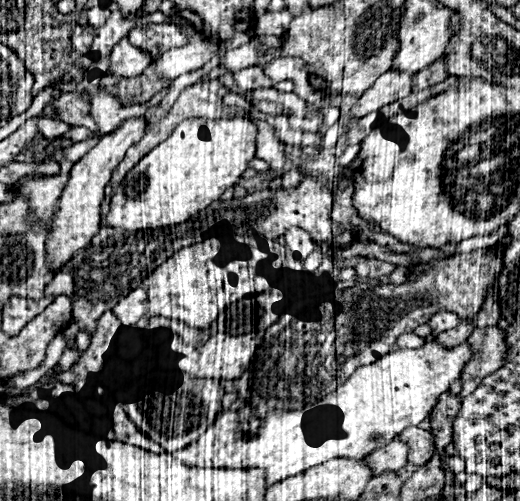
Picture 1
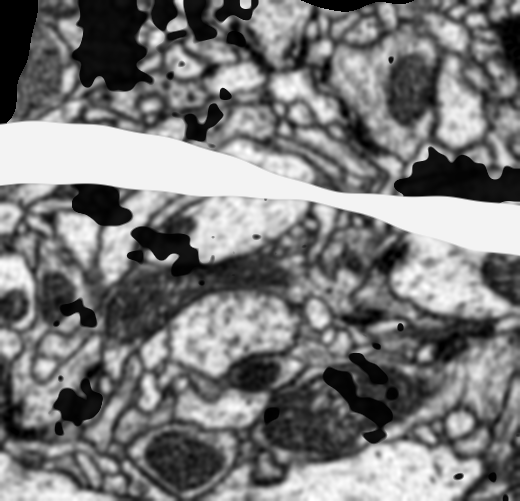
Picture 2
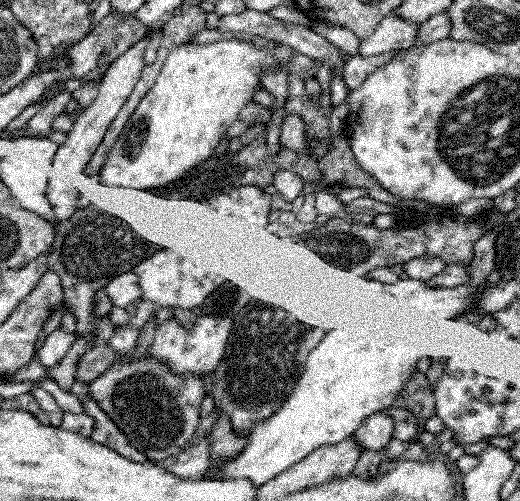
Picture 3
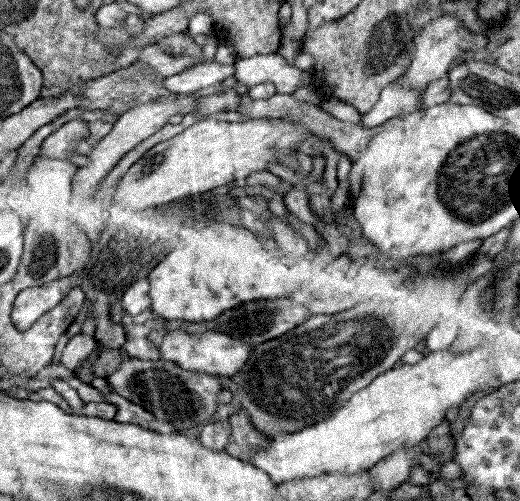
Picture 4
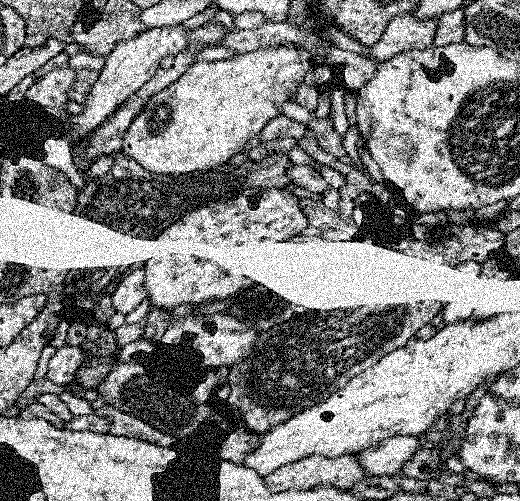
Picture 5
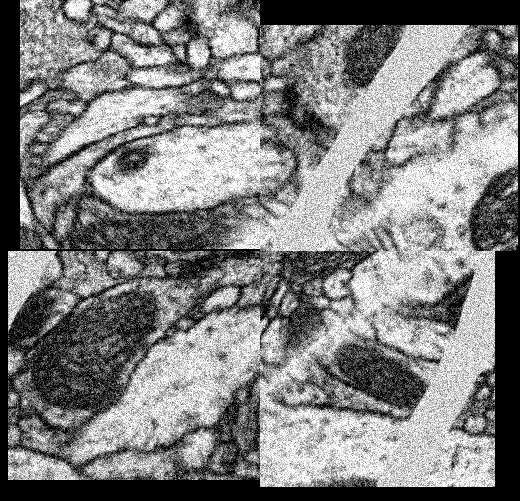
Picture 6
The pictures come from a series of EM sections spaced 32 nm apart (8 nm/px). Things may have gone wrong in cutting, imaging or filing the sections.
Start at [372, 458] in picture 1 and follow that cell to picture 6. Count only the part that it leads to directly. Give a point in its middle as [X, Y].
[192, 454]

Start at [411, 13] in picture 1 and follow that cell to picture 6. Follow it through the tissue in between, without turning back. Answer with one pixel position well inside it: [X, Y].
[472, 81]

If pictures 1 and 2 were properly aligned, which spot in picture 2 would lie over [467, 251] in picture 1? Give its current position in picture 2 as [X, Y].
[505, 329]

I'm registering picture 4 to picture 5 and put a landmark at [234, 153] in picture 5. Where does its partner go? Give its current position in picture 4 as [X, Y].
[215, 187]

